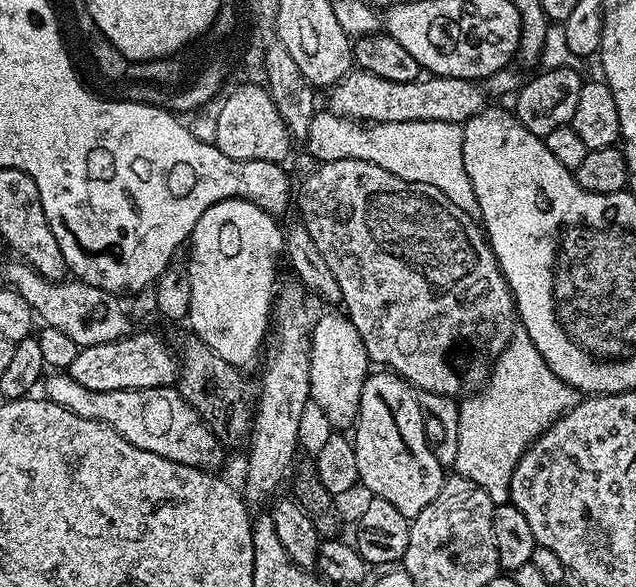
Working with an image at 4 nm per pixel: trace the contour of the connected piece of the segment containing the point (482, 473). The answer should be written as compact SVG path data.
M516 332L505 348L487 383L476 394L466 395L459 402L457 422L457 460L454 473L473 480L496 504L511 497L511 477L521 456L539 435L581 401L580 391L565 384L545 364L541 352L526 332Z

